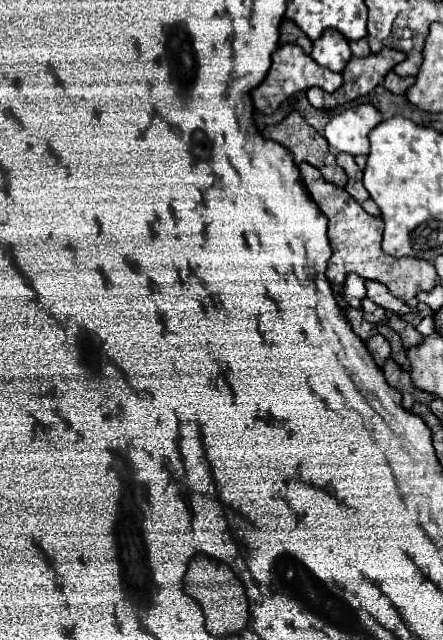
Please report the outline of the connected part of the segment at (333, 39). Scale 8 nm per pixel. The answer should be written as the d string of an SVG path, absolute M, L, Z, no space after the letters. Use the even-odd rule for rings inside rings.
M327 28L321 34L321 38L313 42L311 58L319 66L325 66L333 72L343 72L343 68L351 60L351 48L347 44L347 38L341 32L337 32L333 28Z

